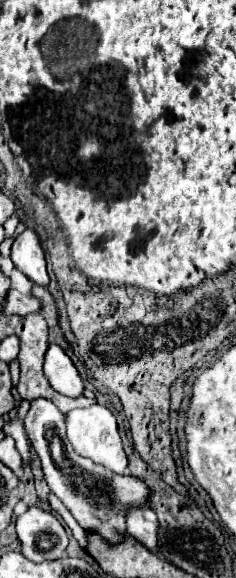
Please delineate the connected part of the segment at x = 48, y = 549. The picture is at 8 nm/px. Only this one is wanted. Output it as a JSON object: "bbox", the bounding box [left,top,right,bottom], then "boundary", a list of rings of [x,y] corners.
{"bbox":[16,506,68,562],"boundary":[[[32,506],[16,518],[16,532],[22,542],[22,554],[32,562],[56,560],[64,556],[68,536],[64,526],[50,512]]]}

